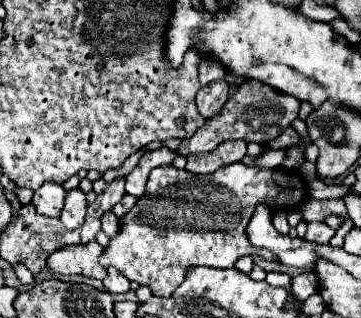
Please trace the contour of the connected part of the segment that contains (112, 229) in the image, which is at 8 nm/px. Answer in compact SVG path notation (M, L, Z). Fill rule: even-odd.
M107 213L107 217L103 217L103 231L109 239L119 233L119 219L113 213Z

